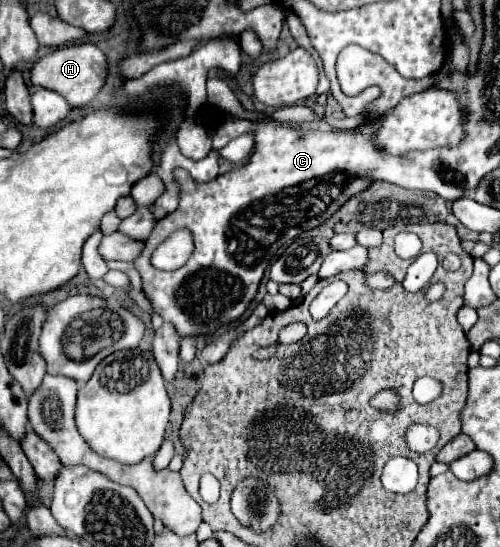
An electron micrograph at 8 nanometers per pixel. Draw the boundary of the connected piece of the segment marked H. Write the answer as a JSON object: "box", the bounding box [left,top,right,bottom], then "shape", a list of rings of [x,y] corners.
{"box":[32,43,108,107],"shape":[[[92,43],[58,49],[32,65],[32,85],[60,93],[72,107],[82,107],[90,103],[106,85],[106,79],[108,79],[108,59]]]}

